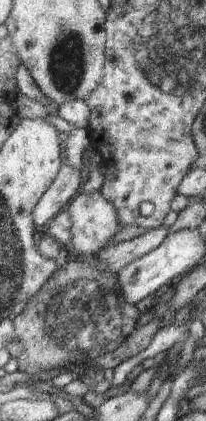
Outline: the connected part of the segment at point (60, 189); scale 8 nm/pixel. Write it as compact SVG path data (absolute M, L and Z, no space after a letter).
M61 165L58 175L43 196L36 203L32 212L33 225L44 225L56 214L66 209L67 205L81 191L81 169L74 169L69 165Z

